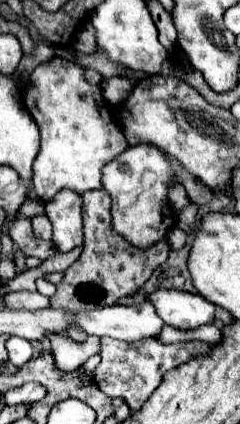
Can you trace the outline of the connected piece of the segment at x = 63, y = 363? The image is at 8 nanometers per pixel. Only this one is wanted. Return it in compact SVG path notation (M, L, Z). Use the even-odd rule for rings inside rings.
M47 335L51 341L55 363L61 371L75 371L79 369L91 355L99 353L99 337L89 335L87 341L75 343L67 335Z

